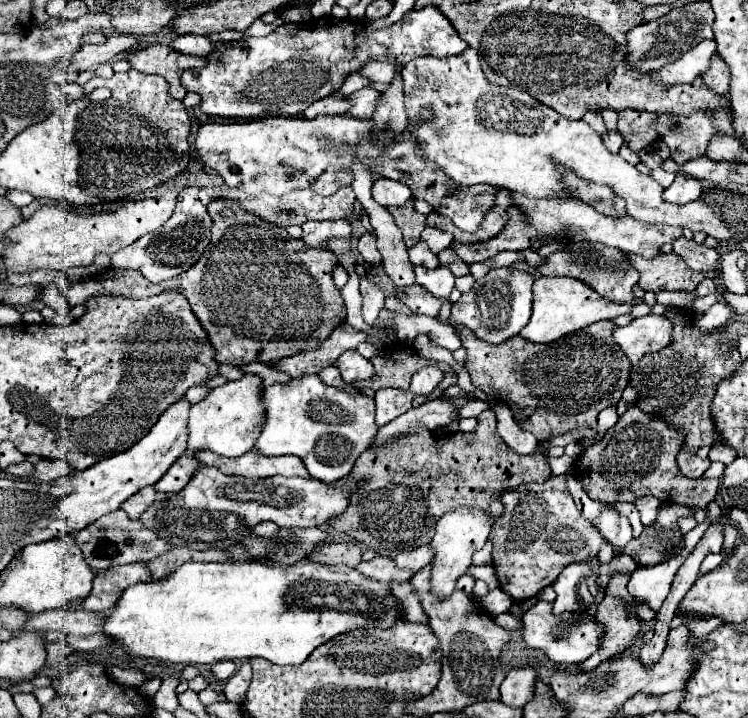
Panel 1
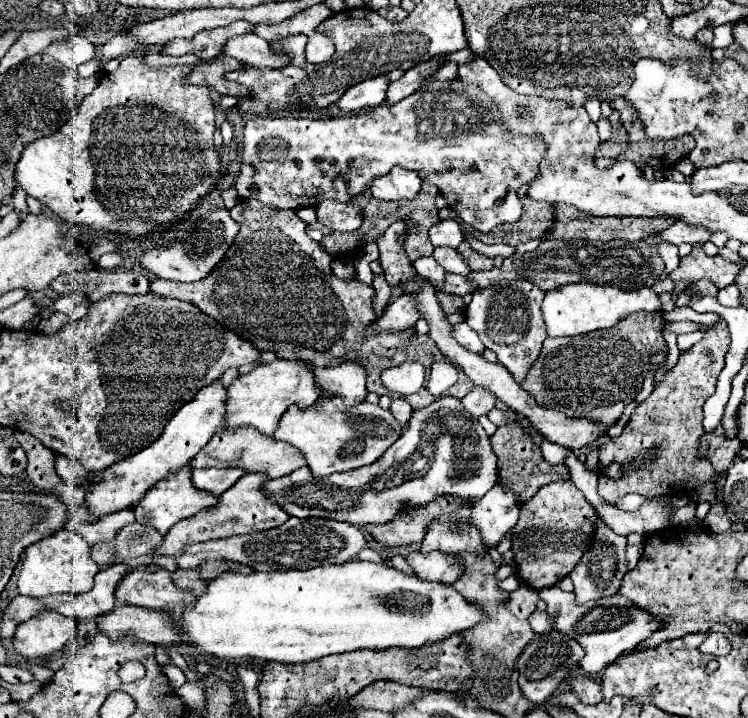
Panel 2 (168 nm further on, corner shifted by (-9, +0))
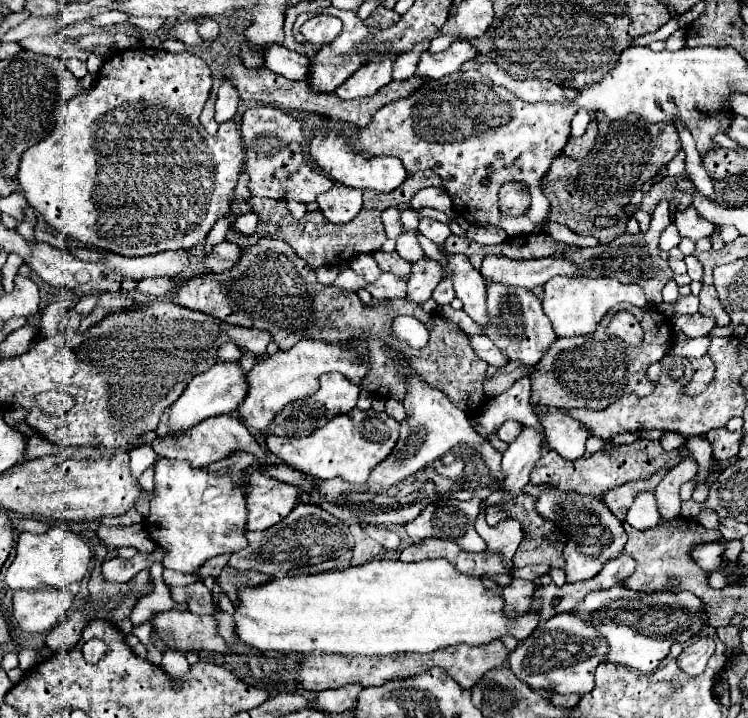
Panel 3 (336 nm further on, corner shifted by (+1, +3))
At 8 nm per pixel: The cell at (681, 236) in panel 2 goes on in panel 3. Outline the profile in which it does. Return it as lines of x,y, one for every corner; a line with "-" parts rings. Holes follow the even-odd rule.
686,208
682,212
676,212
676,220
674,220
680,236
686,236
690,240
700,240
706,238
714,232
714,226
708,224
708,220
704,220
702,216
696,216
696,208

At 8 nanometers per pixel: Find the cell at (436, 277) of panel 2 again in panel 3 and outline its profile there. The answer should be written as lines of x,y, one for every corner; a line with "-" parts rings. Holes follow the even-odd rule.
402,228
402,234
396,238
396,252
408,260
408,262
416,262
424,256
420,244
418,244
418,236
416,236
416,230
404,230

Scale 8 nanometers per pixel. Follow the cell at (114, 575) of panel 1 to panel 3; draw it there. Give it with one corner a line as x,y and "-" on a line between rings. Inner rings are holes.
202,582
190,584
190,586
171,587
170,595
176,603
188,602
190,612
194,614
212,614
214,616
218,610
212,598
212,590

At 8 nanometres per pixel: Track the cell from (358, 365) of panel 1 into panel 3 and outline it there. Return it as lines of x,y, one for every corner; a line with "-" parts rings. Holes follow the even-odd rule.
338,372
324,374
320,380
320,390
316,394
312,394
312,398
298,400
296,404
288,404
288,408
284,408
284,412
278,412
276,420
272,420
268,432
272,436
296,436
296,438
310,436
312,432
316,432
316,428
322,428
324,424
328,424
328,420
332,420
332,416
352,412
356,408
360,391
359,386
352,384

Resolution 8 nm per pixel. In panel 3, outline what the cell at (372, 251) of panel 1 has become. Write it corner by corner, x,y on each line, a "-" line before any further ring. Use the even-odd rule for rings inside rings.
376,250
376,252
372,252
372,256
378,262
378,266
380,266
382,272
392,272
398,278
406,278
410,274
410,264
404,262
398,252
386,254
382,250

